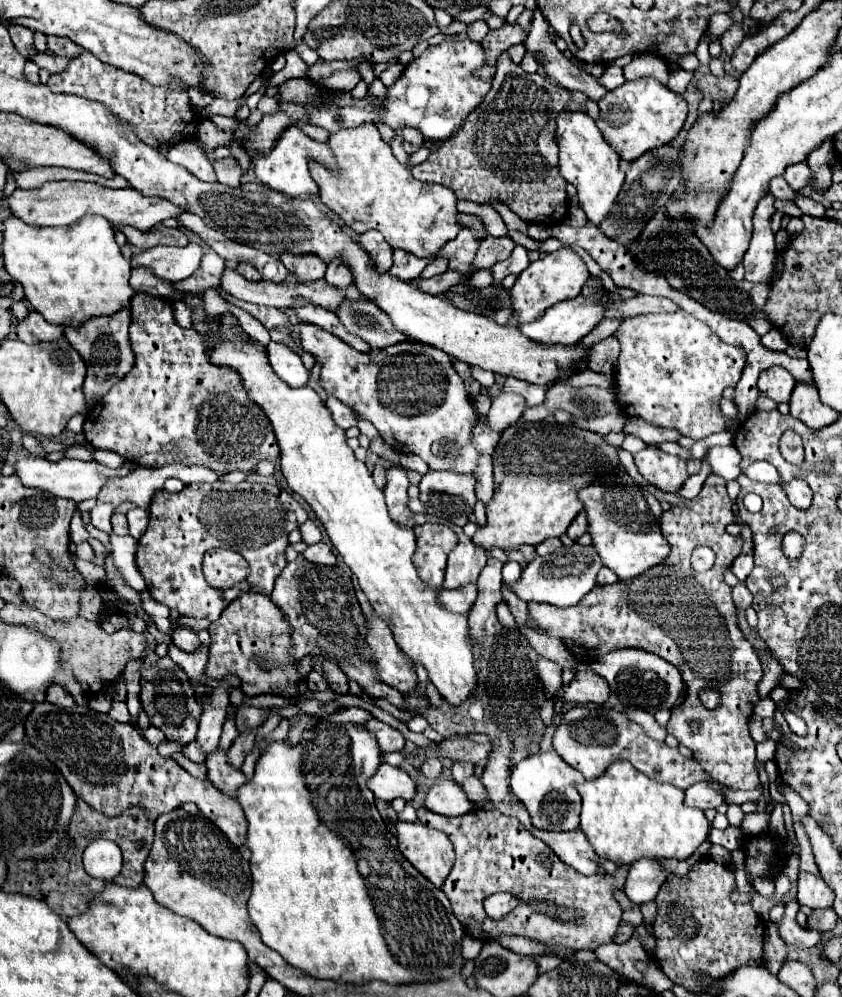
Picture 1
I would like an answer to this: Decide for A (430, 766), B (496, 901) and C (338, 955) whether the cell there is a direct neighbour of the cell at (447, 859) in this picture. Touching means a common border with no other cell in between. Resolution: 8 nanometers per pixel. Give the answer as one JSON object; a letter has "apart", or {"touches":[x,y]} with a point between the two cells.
{"A":"apart","B":"apart","C":{"touches":[414,866]}}

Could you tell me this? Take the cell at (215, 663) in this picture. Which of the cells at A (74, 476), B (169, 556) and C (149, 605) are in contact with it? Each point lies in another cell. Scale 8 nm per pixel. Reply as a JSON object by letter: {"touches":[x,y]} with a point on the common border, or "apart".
{"A":"apart","B":{"touches":[237,598]},"C":"apart"}

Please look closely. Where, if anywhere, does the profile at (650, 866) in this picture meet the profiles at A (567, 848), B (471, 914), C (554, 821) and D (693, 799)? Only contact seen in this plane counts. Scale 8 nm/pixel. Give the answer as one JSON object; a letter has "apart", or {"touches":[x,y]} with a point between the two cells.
{"A":"apart","B":{"touches":[626,876]},"C":"apart","D":"apart"}

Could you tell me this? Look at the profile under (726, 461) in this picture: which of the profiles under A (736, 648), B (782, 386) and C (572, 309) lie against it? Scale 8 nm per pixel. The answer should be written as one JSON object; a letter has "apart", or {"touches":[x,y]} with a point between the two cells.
{"A":{"touches":[720,476]},"B":"apart","C":"apart"}

